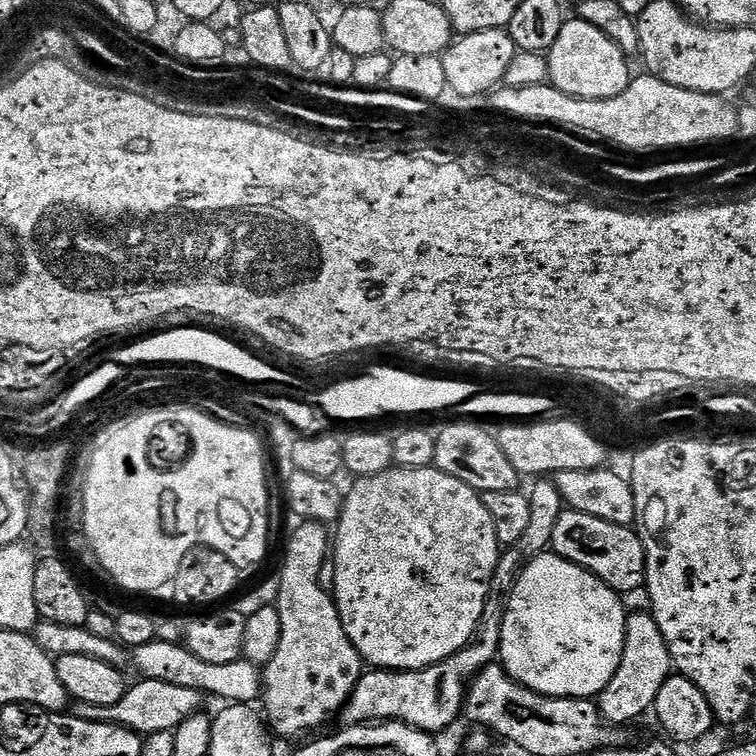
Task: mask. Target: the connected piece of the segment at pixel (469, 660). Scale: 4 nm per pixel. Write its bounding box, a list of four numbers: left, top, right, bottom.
[342,651,490,734]

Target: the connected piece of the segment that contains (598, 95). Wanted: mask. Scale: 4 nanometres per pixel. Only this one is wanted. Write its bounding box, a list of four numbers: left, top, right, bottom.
[546,18,634,100]

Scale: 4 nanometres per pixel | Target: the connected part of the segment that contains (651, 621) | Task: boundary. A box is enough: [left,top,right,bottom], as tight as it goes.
[598,611,673,726]

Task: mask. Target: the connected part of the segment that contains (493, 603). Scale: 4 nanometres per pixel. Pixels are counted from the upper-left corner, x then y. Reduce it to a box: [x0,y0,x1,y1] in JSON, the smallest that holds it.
[475,478,565,648]

